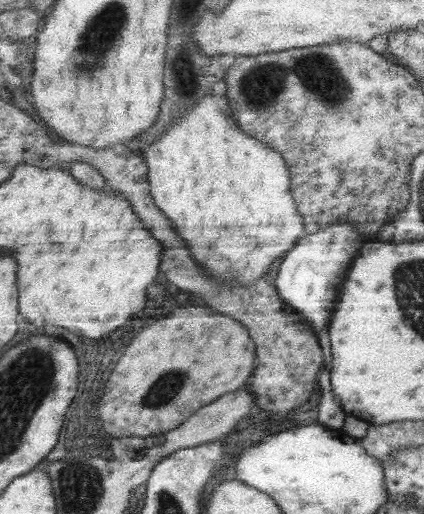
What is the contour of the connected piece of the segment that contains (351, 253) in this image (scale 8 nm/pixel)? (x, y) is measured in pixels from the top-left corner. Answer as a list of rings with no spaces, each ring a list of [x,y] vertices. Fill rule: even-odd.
[[[329,224],[312,234],[304,234],[291,250],[283,255],[282,263],[274,280],[278,299],[292,308],[303,322],[307,322],[311,331],[318,334],[327,328],[332,305],[336,301],[352,259],[364,244],[364,237],[351,224]]]

